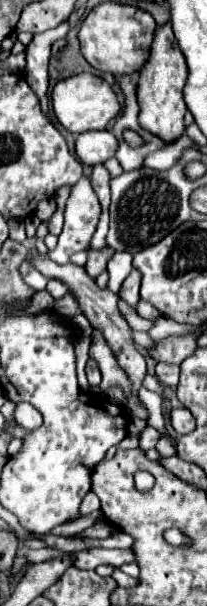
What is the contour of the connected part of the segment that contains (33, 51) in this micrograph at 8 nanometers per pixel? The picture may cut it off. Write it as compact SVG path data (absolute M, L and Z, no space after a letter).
M65 20L53 30L47 30L43 34L37 34L33 42L27 46L27 68L25 68L25 80L33 88L33 92L41 100L41 108L45 114L49 114L49 100L47 100L47 66L51 58L51 42L65 38L69 34L71 26Z

